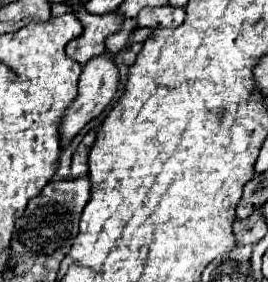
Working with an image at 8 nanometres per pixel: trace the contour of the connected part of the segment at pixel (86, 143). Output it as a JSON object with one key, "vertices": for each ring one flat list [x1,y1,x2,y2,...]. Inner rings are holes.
{"vertices":[[90,131,82,143,78,145,74,157,72,157,72,177,86,177,88,175,88,153,92,143,96,141,96,131]]}

